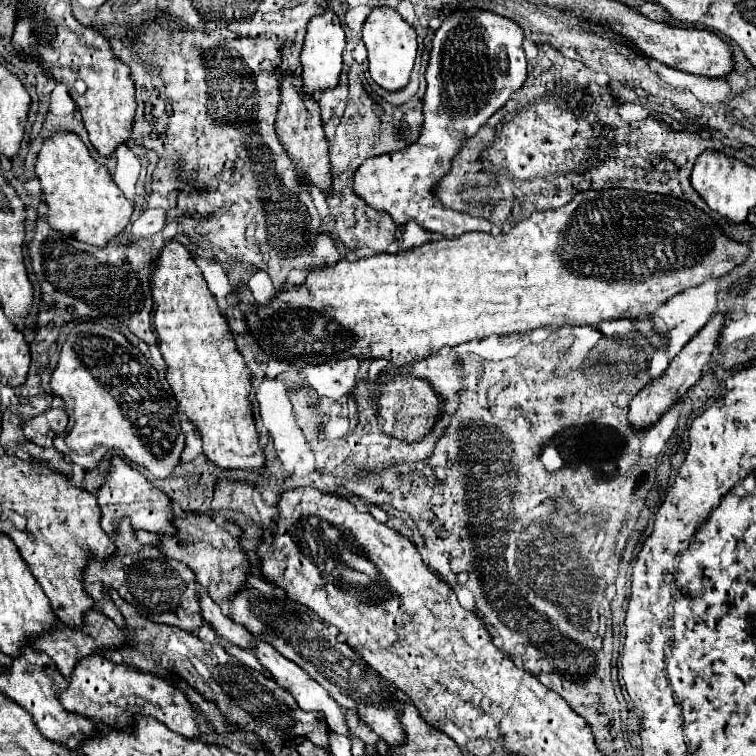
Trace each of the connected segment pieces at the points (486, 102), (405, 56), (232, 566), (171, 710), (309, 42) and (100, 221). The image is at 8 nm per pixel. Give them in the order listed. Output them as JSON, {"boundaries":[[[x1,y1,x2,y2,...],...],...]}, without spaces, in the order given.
{"boundaries":[[[470,8,470,10,466,12,466,16,460,16,460,14,458,14,458,16,456,16,456,14,454,14,454,16,448,16,446,22,442,24,442,28,436,30,434,40,432,40,430,62,428,62,428,68,426,68,428,88,426,88,426,94,424,94,424,126,422,126,420,138,418,138,412,146,408,146,406,150,402,150,402,152,390,152,390,154,382,154,382,156,376,156,376,158,368,158,368,160,354,172,354,192,356,192,368,206,372,206,374,210,388,212,388,214,392,216,392,220,398,222,398,224,406,224,406,222,414,220,414,222,418,222,424,230,428,230,428,232,438,232,438,234,442,234,442,236,446,236,446,238,456,238,456,236,462,236,462,234,466,234,466,232,490,232,492,224,490,224,486,218,476,218,476,216,470,216,470,214,464,214,464,212,454,212,454,210,442,208,442,204,432,196,432,186,450,170,450,160,452,160,454,154,458,152,462,140,468,138,468,136,472,136,500,106,504,106,504,102,510,98,510,94,516,92,516,90,524,84,524,80,526,80,526,58,524,58,524,50,522,50,522,40,524,40,524,36,522,36,520,24,514,22,512,18,506,18,506,16,496,14,496,12,492,12,492,10]],[[378,6,366,18,366,24,362,28,362,42,368,48,368,64,370,64,372,80,386,90,404,88,408,84,418,50,416,30,394,8]],[[182,512,182,514,176,514,174,528,176,528,176,534,158,536,160,552,166,554,168,558,174,558,186,564,196,574,198,584,208,590,214,602,218,604,226,602,234,592,238,592,244,586,250,562,238,544,242,530,236,524,226,520,218,526,212,516,206,516,200,512]],[[86,656,78,660,72,674,66,676,68,686,60,692,58,700,70,712,78,712,86,718,98,716,98,720,126,720,130,712,142,712,146,716,158,718,170,730,186,736,198,738,200,730,196,724,196,712,190,708,184,694,166,678,138,672,126,664,114,664,104,656]],[[326,8,324,14,314,16,306,28,304,50,300,56,302,80,304,80,306,92,314,94,316,90,334,88,338,84,338,76,342,70,342,52,344,52,344,30,342,30,340,18,330,8]],[[54,132,42,142,36,158,36,176,42,184,42,196,48,206,48,224,68,238,86,244,104,246,120,234,132,214,130,200,114,184,106,166,98,164,76,132]]]}

